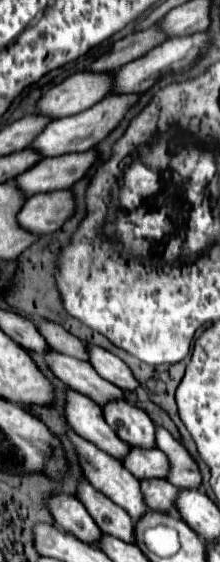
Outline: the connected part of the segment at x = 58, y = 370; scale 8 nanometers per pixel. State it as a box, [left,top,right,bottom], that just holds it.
[43,352,123,406]

